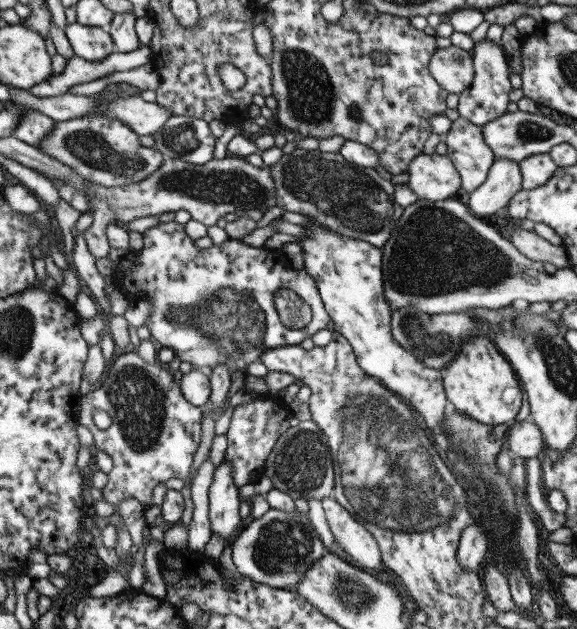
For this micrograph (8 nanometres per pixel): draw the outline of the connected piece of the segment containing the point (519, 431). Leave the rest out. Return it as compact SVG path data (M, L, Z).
M529 419L508 424L507 430L507 446L514 457L518 456L526 459L541 457L542 451L547 447L540 428Z

